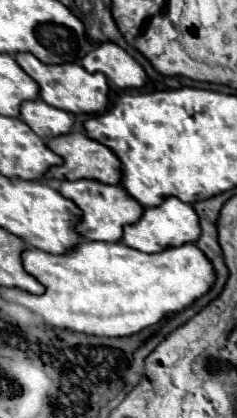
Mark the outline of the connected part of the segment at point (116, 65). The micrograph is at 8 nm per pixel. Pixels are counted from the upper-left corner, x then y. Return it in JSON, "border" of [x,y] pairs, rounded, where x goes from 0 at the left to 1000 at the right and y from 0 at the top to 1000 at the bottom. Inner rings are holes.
{"border":[[[477,100],[418,105],[342,153],[367,172],[443,177],[451,191],[502,211],[595,211],[620,196],[620,177],[595,153]]]}

